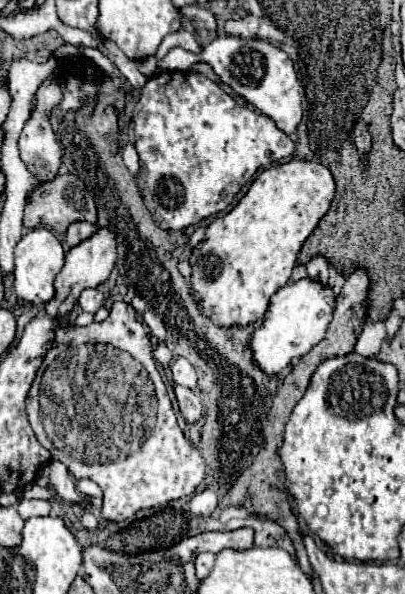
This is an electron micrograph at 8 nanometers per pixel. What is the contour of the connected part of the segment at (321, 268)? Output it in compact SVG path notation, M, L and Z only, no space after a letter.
M322 256L312 258L312 260L308 262L306 268L308 268L308 278L310 278L310 280L320 282L322 286L328 284L328 278L330 278L330 270L332 270L332 266L326 262L326 258L322 258Z

